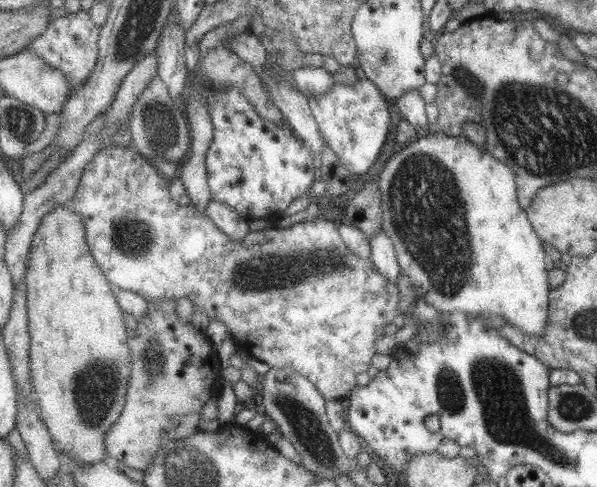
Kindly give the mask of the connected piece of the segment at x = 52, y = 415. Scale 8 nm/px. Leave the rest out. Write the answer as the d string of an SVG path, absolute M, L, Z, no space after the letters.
M59 205L59 208L48 215L43 221L40 232L34 242L32 257L30 258L28 272L29 289L29 314L31 314L31 334L33 334L32 359L33 359L33 381L39 401L43 419L58 445L58 449L63 455L69 453L73 455L81 465L93 465L93 463L107 462L107 435L109 431L116 427L117 421L121 419L126 405L129 401L131 380L133 377L134 361L133 353L129 344L129 331L127 331L127 321L125 321L125 309L121 301L117 298L115 285L107 278L101 269L101 265L92 253L92 247L88 243L88 233L83 219L77 214L71 205Z

